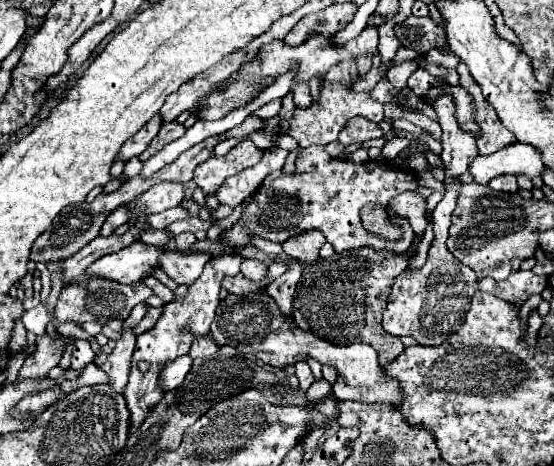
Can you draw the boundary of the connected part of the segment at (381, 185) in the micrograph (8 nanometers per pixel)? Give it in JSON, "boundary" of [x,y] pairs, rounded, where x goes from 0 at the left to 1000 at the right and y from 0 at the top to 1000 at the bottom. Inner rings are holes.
{"boundary":[[[565,311],[558,320],[543,320],[532,345],[536,367],[514,371],[511,363],[486,371],[471,401],[453,418],[449,440],[439,448],[428,479],[421,479],[417,491],[395,504],[392,517],[356,517],[348,521],[348,539],[370,539],[381,552],[403,547],[403,543],[428,543],[428,534],[446,530],[453,521],[453,509],[475,509],[486,517],[511,521],[522,509],[536,509],[551,496],[572,491],[587,504],[587,513],[601,526],[605,543],[634,543],[652,530],[670,530],[677,539],[706,539],[713,547],[735,543],[742,530],[749,504],[742,483],[731,474],[731,466],[720,466],[702,440],[706,427],[717,423],[727,410],[753,410],[764,427],[774,427],[782,406],[764,401],[753,388],[753,376],[745,367],[713,363],[702,350],[691,345],[659,345],[659,350],[637,350],[630,341],[605,341],[597,337],[587,315]],[[659,440],[688,440],[706,470],[727,474],[727,513],[717,521],[684,521],[677,517],[652,483],[652,448]]]}

